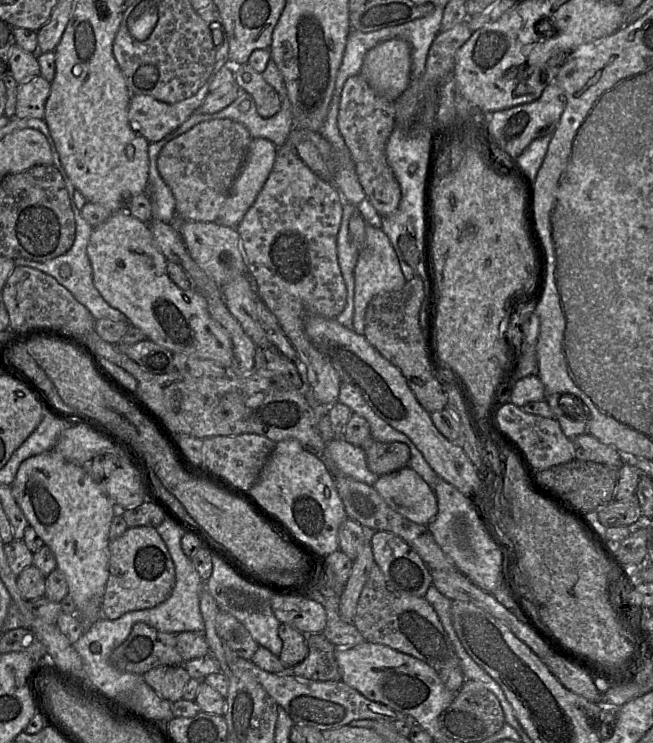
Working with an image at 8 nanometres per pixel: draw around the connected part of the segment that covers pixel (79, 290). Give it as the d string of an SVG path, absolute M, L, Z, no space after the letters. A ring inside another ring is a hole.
M56 150L55 154L55 162L58 168L63 172L65 175L65 185L68 192L68 197L70 200L70 206L74 214L75 223L76 223L76 231L75 231L75 240L68 252L65 254L58 256L54 259L44 261L44 262L36 262L32 260L28 260L25 258L16 258L14 259L15 266L27 266L34 269L37 269L41 272L44 272L52 277L54 277L57 282L65 287L70 293L74 296L74 298L81 303L84 307L88 309L88 311L92 314L95 320L100 318L108 318L113 321L127 321L129 322L128 318L119 310L111 307L101 296L99 291L96 289L93 283L93 274L92 274L92 267L87 255L87 245L93 230L93 227L88 224L84 218L81 216L80 211L76 207L76 202L74 199L74 186L69 179L68 175L66 174L59 158L59 154ZM67 264L70 266L71 273L68 277L63 277L60 273L62 265Z

